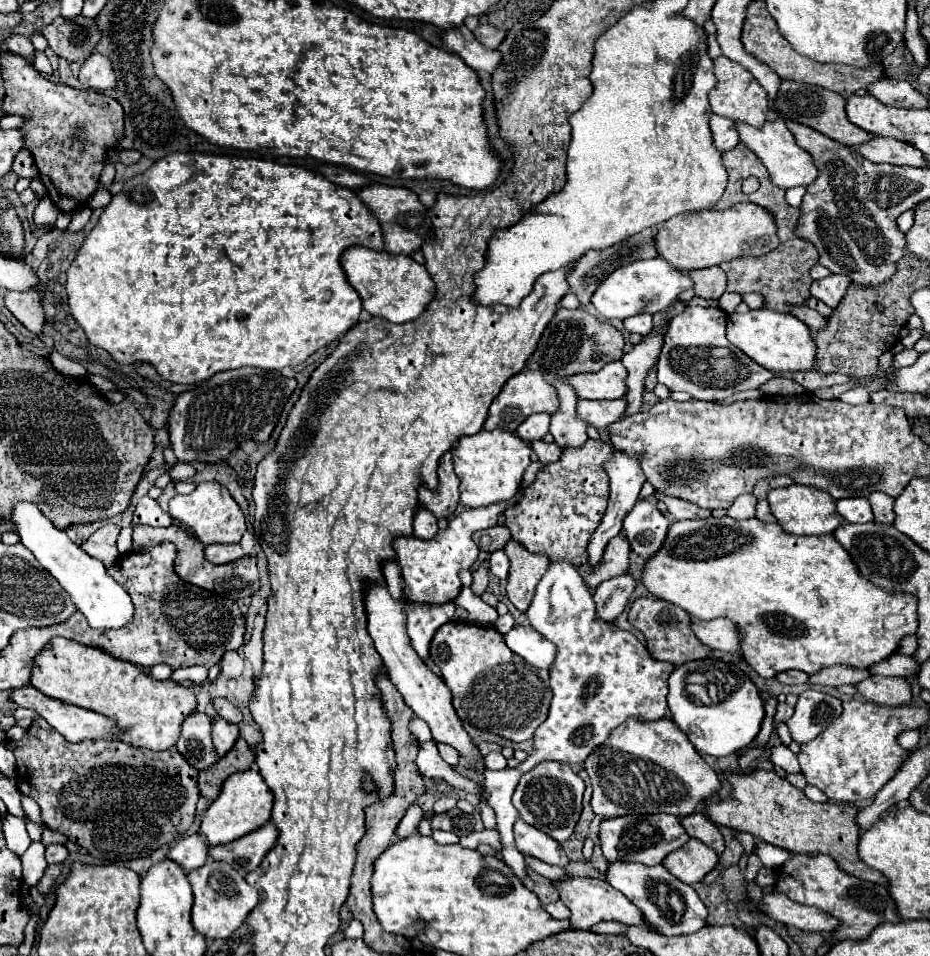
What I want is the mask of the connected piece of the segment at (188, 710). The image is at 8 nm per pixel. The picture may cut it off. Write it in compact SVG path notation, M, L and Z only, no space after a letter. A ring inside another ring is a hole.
M53 638L33 662L31 686L49 698L115 718L123 730L121 742L149 750L167 750L179 740L183 720L197 710L195 694L181 684L155 680L139 666L65 638Z

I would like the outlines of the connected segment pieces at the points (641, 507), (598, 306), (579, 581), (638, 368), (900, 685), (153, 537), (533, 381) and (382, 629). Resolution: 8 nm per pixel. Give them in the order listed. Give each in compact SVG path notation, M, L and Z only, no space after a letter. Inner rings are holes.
M637 500L631 512L623 520L623 534L631 544L631 550L641 554L645 560L659 550L667 534L669 520L657 510L651 500Z
M663 258L639 260L611 272L593 292L591 304L603 318L625 320L635 314L657 314L667 310L677 300L677 296L691 286L693 286L691 278L679 270L673 270L673 266L667 266Z
M551 562L545 576L541 578L541 582L537 584L537 592L535 598L527 610L527 618L531 622L531 626L541 632L547 640L551 640L557 646L557 658L551 664L551 690L553 690L553 698L551 698L551 708L549 708L549 716L547 720L535 730L535 744L533 744L533 754L521 762L517 768L505 768L499 772L493 770L485 770L485 788L489 794L489 806L495 810L497 814L497 830L501 834L503 840L503 860L509 864L509 868L513 868L513 872L519 876L521 882L529 880L527 874L527 866L525 866L525 856L515 848L513 842L513 822L517 820L517 810L511 804L511 796L515 786L519 784L521 774L529 772L535 764L539 764L541 760L555 760L555 762L565 762L565 764L583 764L587 760L587 756L601 746L603 742L609 740L611 732L621 726L625 720L635 718L639 722L655 722L667 716L667 678L673 672L673 666L667 662L657 662L649 656L645 644L641 644L637 640L635 634L621 630L615 624L609 622L599 622L595 618L595 602L591 598L591 590L583 584L583 578L579 576L577 568L569 562Z
M659 326L659 332L649 332L643 336L643 340L633 346L623 358L623 366L627 370L627 378L625 378L625 386L627 392L623 396L623 400L627 402L627 410L621 418L629 418L633 414L641 412L643 406L643 390L645 390L645 380L649 370L657 364L659 352L661 352L661 338L665 334L665 326Z
M869 676L855 684L855 688L861 698L881 706L903 706L911 700L911 686L905 678Z
M135 524L133 526L133 552L143 552L151 546L157 546L161 542L173 542L175 548L177 548L177 558L175 558L175 574L193 584L193 586L199 586L203 590L209 590L209 592L215 592L215 594L221 594L221 596L229 596L233 600L239 600L239 598L245 598L245 596L253 596L257 590L259 590L259 574L257 574L257 564L255 564L255 558L247 556L247 558L241 558L239 562L231 562L231 564L221 564L221 566L215 566L211 564L207 558L205 558L205 552L203 552L203 544L199 538L187 534L185 528L179 528L179 526L167 526L167 528L153 528L153 526L145 526L145 524Z
M523 370L519 374L515 374L511 380L505 382L503 390L499 392L499 396L493 400L491 408L489 408L489 416L485 420L485 430L503 430L503 432L515 432L517 426L529 418L531 414L535 412L547 412L547 414L553 414L557 412L559 408L559 400L557 400L557 392L555 388L545 382L543 378L543 372L531 372L531 370Z
M379 582L367 584L363 600L365 600L365 612L367 612L367 630L369 630L369 636L373 640L373 646L379 652L379 656L383 658L387 676L395 684L395 688L401 692L405 704L415 712L415 716L423 718L429 724L431 736L437 744L449 744L451 748L455 748L459 752L459 756L469 766L481 770L483 768L483 756L481 756L477 744L471 740L471 736L463 728L463 722L455 714L455 708L451 704L451 690L447 688L443 678L437 676L419 658L419 654L411 648L411 640L407 636L405 604L395 600L387 592L387 586L379 584Z

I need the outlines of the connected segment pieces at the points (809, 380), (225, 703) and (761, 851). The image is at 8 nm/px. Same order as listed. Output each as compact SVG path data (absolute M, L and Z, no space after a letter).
M807 370L807 372L793 372L791 374L791 380L795 380L797 384L801 384L805 390L813 392L815 388L823 388L823 386L835 386L835 384L845 384L849 382L851 378L843 376L843 374L823 374L823 372L817 372L817 370Z
M213 698L213 708L215 708L217 714L221 714L231 724L239 724L241 718L243 718L241 712L229 700L225 700L225 698Z
M761 840L755 842L753 852L759 856L759 860L763 862L763 866L767 866L767 868L777 868L777 866L781 866L783 862L787 862L789 856L791 856L791 852L781 850L781 848L777 848L777 846L771 846L771 844L763 844Z

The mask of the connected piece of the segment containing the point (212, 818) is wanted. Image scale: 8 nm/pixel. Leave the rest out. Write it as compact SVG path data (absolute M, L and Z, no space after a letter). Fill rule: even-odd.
M247 770L247 772L235 772L221 788L221 794L213 800L213 804L205 810L203 822L201 822L201 834L207 836L209 846L229 844L233 840L239 840L255 830L259 830L263 824L271 820L271 808L273 808L273 792L263 782L259 772Z

